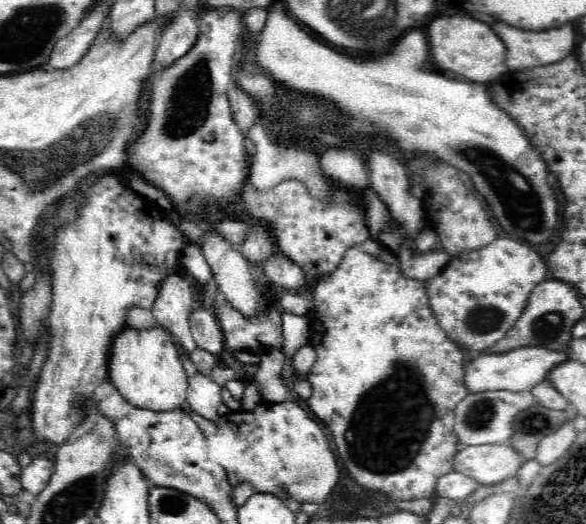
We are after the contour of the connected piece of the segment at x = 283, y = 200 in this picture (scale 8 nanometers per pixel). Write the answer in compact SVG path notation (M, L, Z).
M247 178L239 191L240 202L251 220L265 223L275 240L277 251L301 266L309 276L333 273L351 247L362 245L371 238L363 206L363 190L327 180L332 202L312 196L298 179L287 179L273 189L257 191Z

